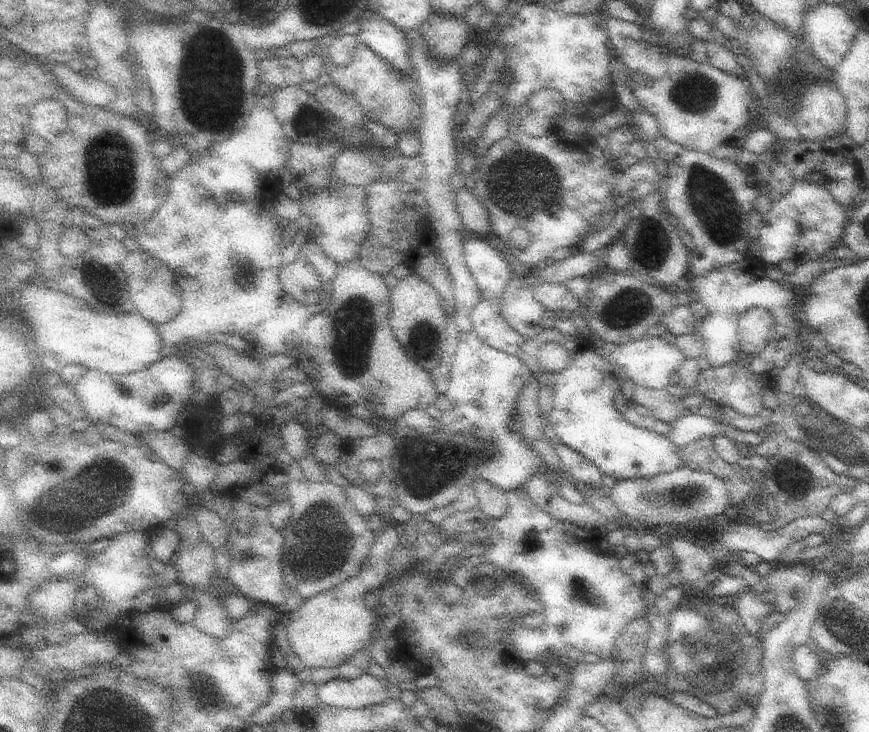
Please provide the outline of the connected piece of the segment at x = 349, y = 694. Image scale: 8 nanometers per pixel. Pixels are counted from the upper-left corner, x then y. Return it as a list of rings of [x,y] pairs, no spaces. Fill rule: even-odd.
[[[369,673],[354,680],[332,679],[318,688],[317,698],[322,704],[344,708],[368,708],[384,704],[391,696],[385,678],[377,678]]]

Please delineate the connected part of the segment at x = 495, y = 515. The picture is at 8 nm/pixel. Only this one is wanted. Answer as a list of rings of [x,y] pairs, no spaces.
[[[482,476],[476,478],[472,488],[478,497],[479,509],[486,514],[491,523],[500,520],[508,512],[508,500],[506,500],[502,488],[498,488],[496,484],[493,485]]]

